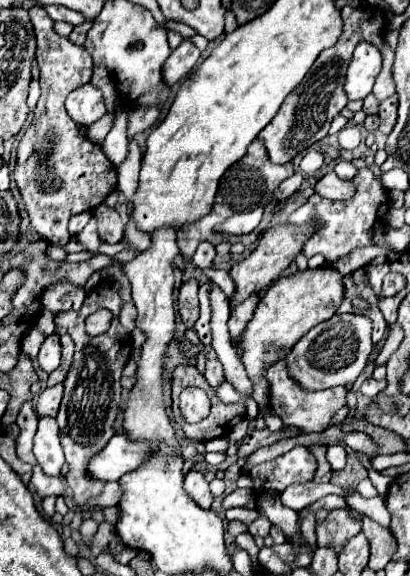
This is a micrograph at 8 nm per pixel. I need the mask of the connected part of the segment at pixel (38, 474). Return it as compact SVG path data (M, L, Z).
M39 465L33 467L31 485L37 489L37 493L39 493L41 497L47 497L47 495L57 495L57 497L59 497L59 495L63 495L63 497L67 499L67 505L73 507L73 505L71 505L71 497L67 495L69 491L67 491L65 483L63 483L59 477L47 477L47 475L41 471Z

